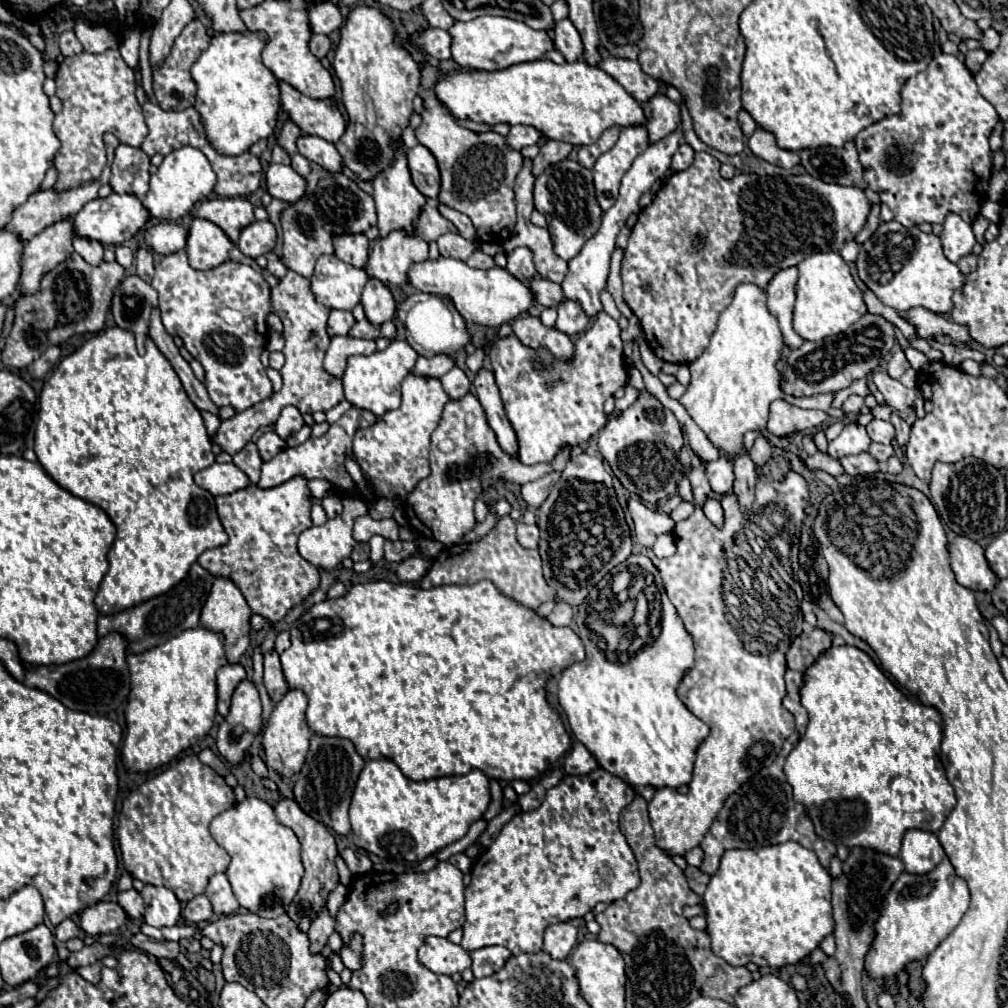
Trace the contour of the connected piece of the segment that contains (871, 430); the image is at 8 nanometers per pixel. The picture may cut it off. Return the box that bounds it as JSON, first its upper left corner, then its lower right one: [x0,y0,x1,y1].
[867,420,895,444]

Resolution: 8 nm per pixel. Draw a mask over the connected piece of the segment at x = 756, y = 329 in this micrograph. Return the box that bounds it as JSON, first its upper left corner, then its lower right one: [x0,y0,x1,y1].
[679,284,783,456]

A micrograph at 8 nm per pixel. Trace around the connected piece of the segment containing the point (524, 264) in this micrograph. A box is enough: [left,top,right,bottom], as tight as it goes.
[507,248,537,282]

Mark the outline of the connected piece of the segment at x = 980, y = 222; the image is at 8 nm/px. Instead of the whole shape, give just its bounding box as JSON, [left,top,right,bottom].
[972,215,989,244]

